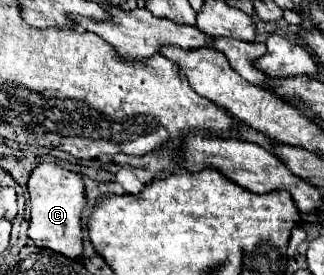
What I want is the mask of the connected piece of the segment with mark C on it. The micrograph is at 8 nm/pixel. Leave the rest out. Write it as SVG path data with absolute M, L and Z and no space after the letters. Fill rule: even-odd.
M40 163L28 179L30 227L28 237L38 245L66 257L82 255L82 209L86 205L82 177L58 163Z

